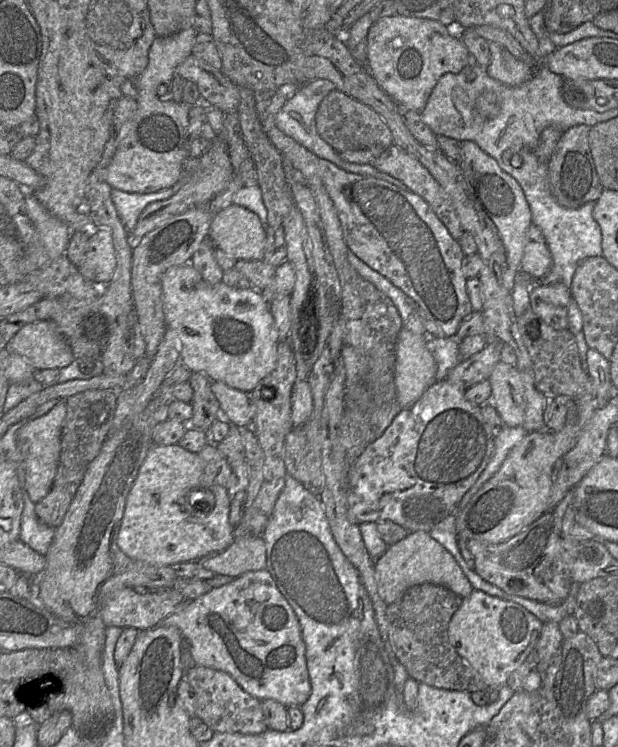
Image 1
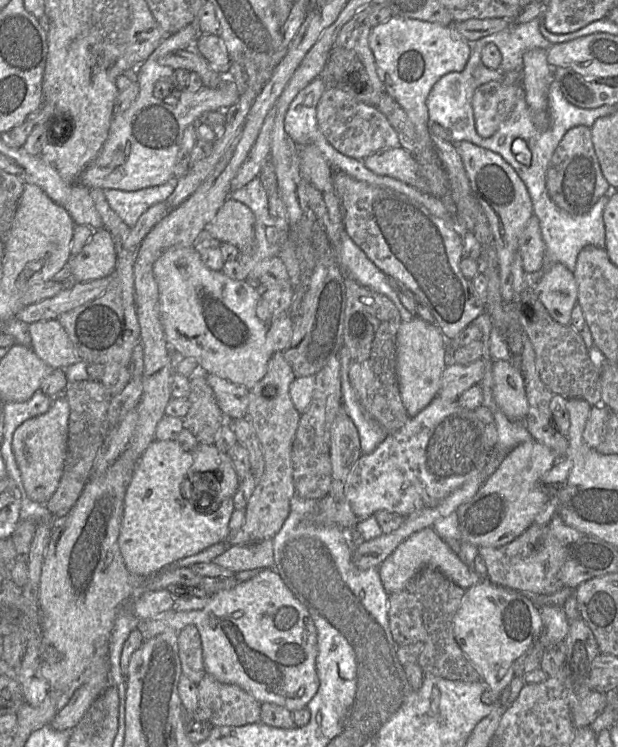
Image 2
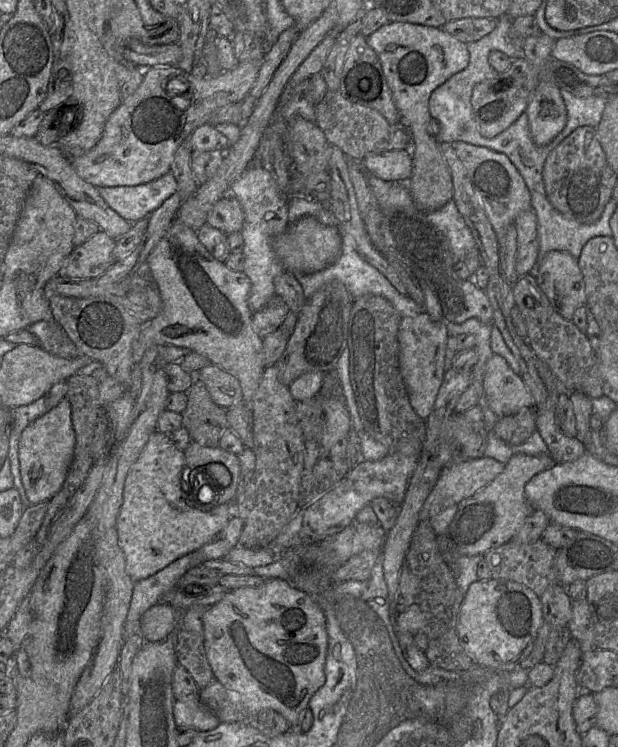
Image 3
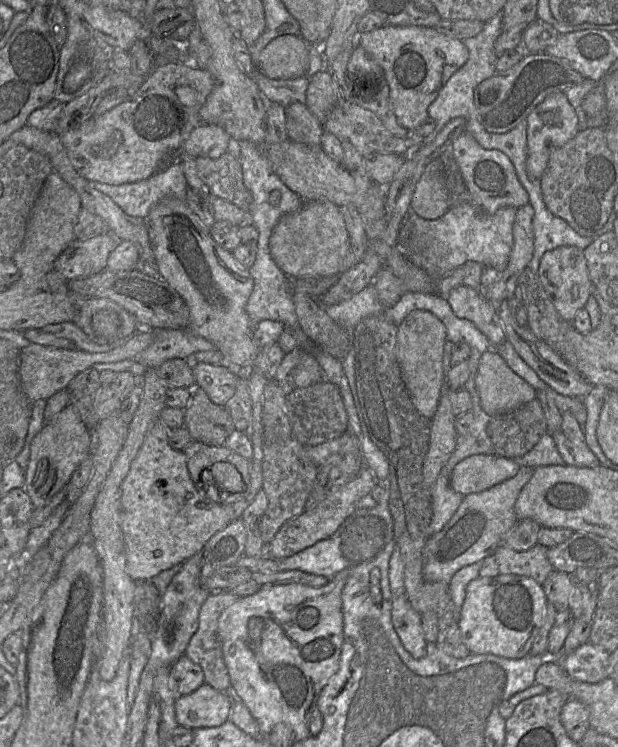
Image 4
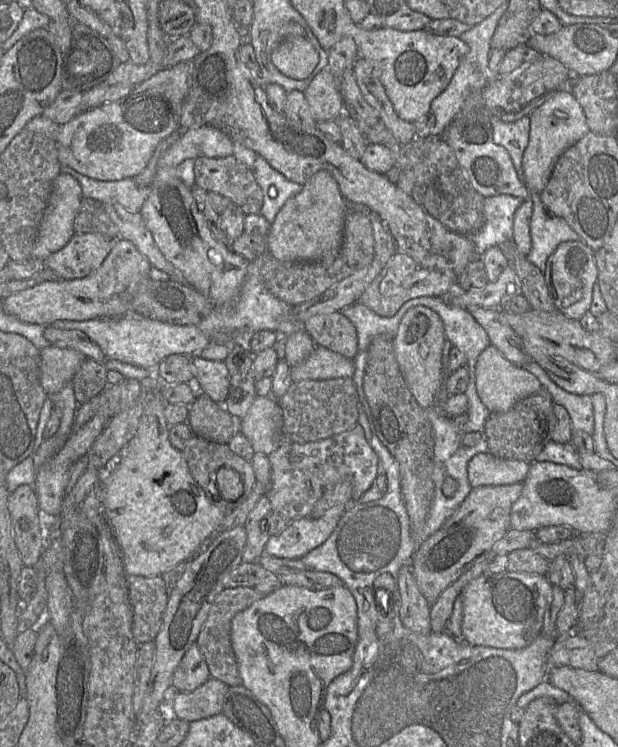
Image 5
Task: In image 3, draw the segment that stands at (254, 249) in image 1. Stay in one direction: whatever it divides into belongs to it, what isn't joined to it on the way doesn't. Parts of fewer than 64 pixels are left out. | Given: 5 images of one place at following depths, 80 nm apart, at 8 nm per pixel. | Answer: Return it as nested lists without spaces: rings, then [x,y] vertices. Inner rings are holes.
[[[225,196],[210,210],[207,223],[226,235],[241,232],[244,226],[243,208],[236,198]]]

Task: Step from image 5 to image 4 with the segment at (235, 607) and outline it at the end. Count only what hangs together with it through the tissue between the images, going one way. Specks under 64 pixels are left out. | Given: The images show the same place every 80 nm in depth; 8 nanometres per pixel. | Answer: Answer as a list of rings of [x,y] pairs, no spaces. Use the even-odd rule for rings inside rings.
[[[231,591],[212,592],[201,606],[198,617],[198,629],[190,639],[184,654],[202,668],[205,683],[217,690],[227,691],[227,693],[232,693],[231,681],[224,661],[221,641],[218,636],[218,620],[222,612],[239,598],[241,596]]]

